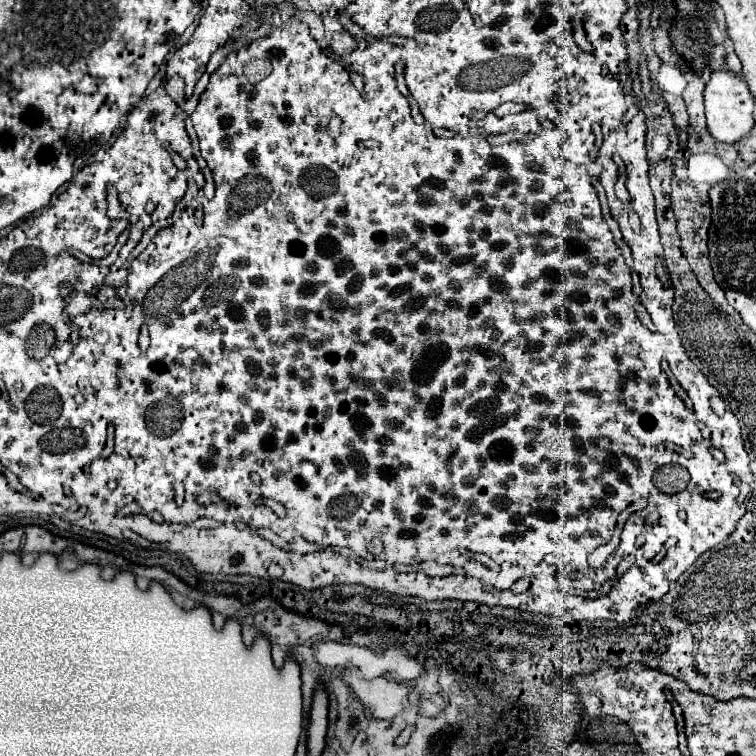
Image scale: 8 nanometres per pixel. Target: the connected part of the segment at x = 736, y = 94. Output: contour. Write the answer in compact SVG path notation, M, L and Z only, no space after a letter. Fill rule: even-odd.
M719 70L711 74L709 84L705 86L705 116L711 136L719 142L735 144L753 128L753 106L755 100L749 92L747 82L729 70Z

